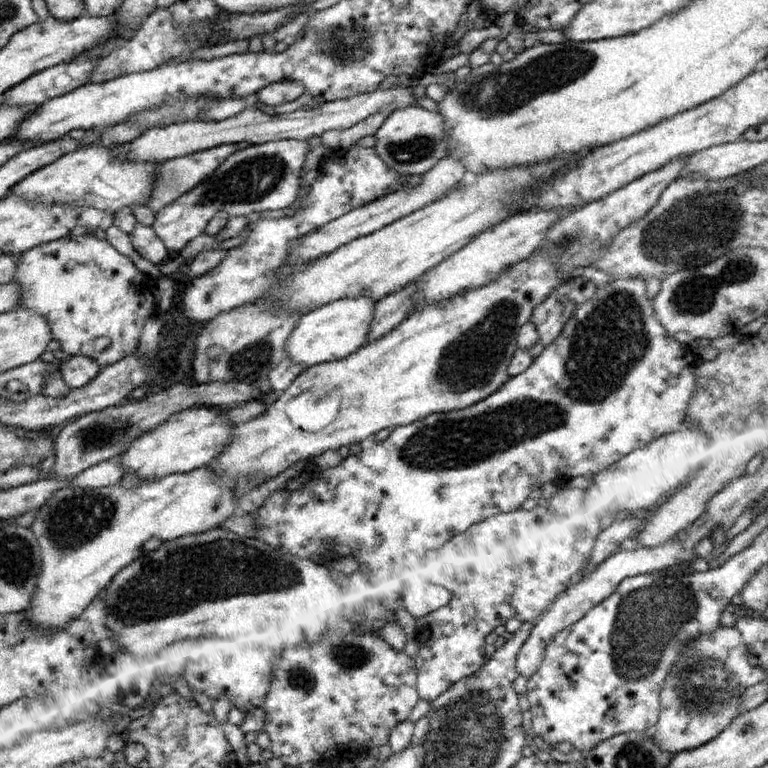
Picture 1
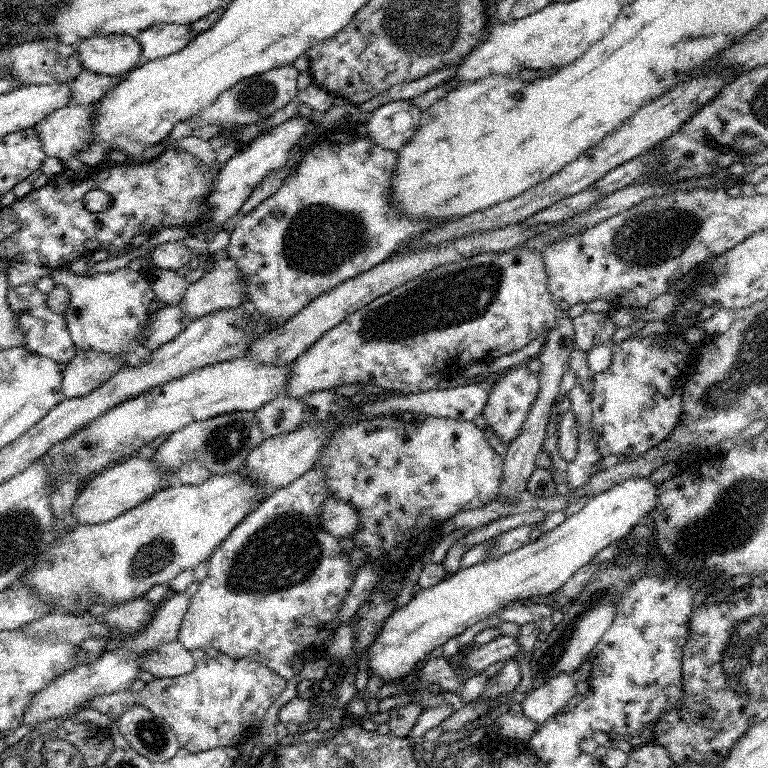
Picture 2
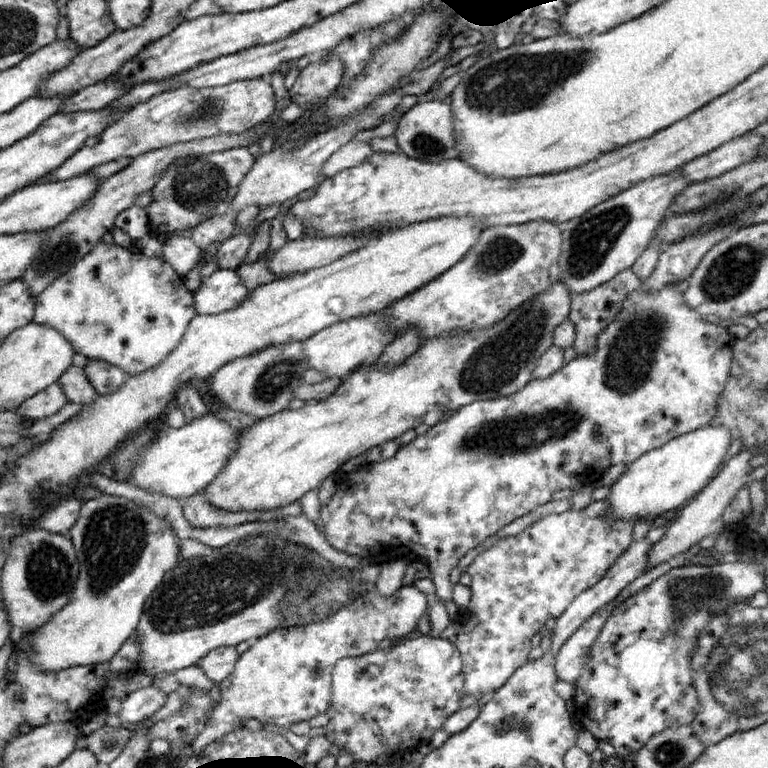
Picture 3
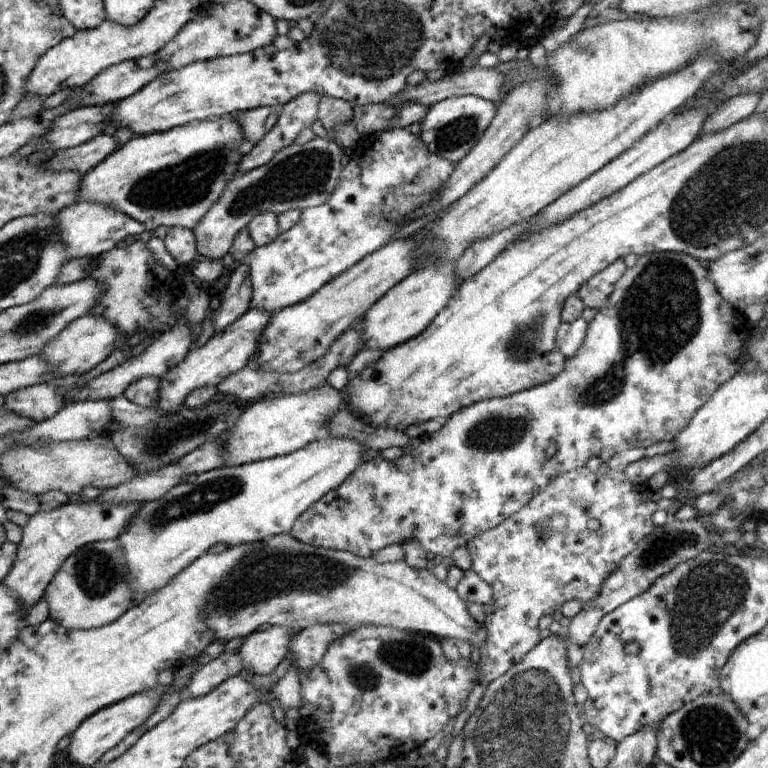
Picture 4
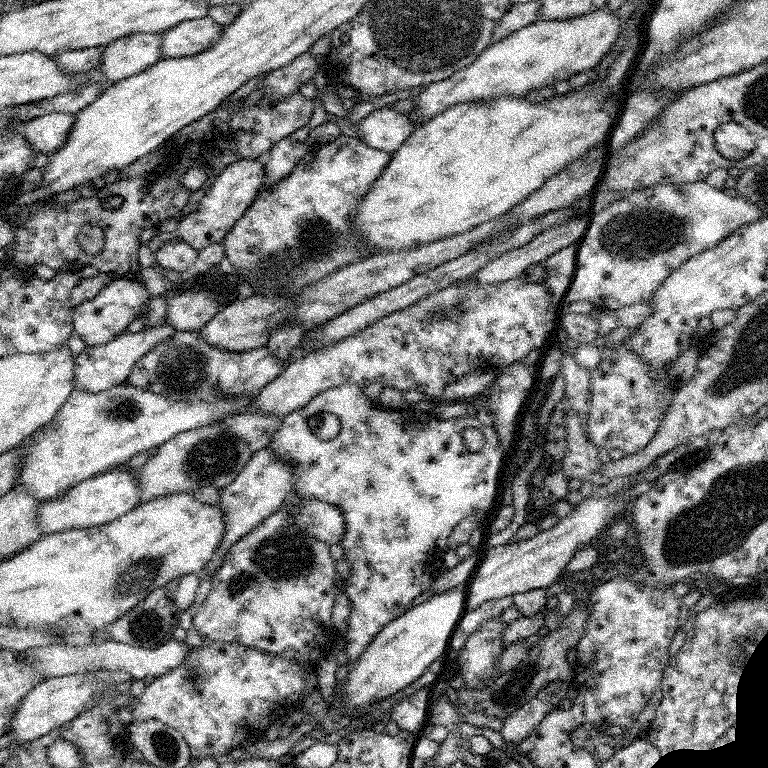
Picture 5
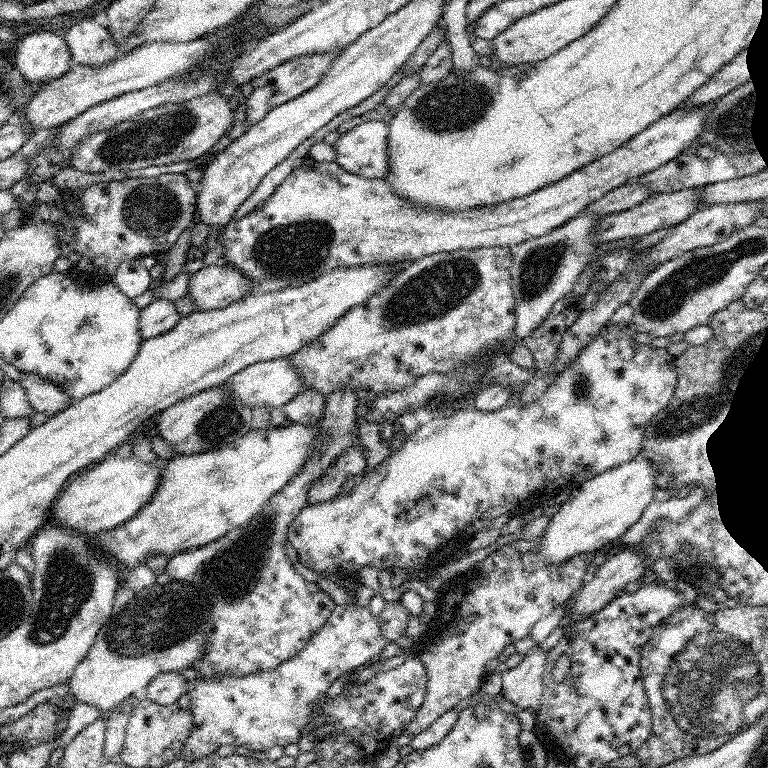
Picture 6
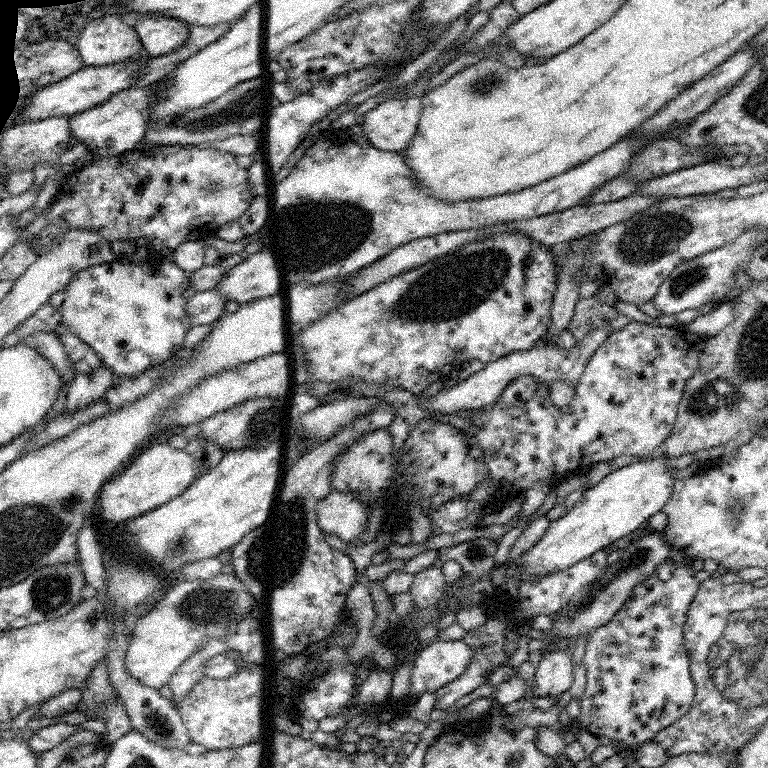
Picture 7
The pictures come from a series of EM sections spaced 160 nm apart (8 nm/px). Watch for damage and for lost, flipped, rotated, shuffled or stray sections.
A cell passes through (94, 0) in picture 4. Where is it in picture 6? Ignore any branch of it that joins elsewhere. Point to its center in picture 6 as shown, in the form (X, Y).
(45, 57)

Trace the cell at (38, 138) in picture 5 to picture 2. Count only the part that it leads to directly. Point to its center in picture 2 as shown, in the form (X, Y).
(65, 134)

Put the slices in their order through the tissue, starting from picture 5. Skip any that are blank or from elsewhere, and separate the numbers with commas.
5, 2, 7, 6, 3, 1, 4

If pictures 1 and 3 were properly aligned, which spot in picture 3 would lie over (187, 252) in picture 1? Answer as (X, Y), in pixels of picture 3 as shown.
(223, 257)

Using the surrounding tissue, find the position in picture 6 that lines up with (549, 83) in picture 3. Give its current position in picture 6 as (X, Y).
(501, 102)

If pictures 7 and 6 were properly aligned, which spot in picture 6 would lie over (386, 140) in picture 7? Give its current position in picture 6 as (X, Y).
(350, 164)

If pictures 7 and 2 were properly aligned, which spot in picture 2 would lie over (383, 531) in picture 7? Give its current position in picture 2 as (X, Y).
(398, 531)

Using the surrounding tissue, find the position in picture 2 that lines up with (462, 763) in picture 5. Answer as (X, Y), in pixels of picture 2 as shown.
(471, 766)

